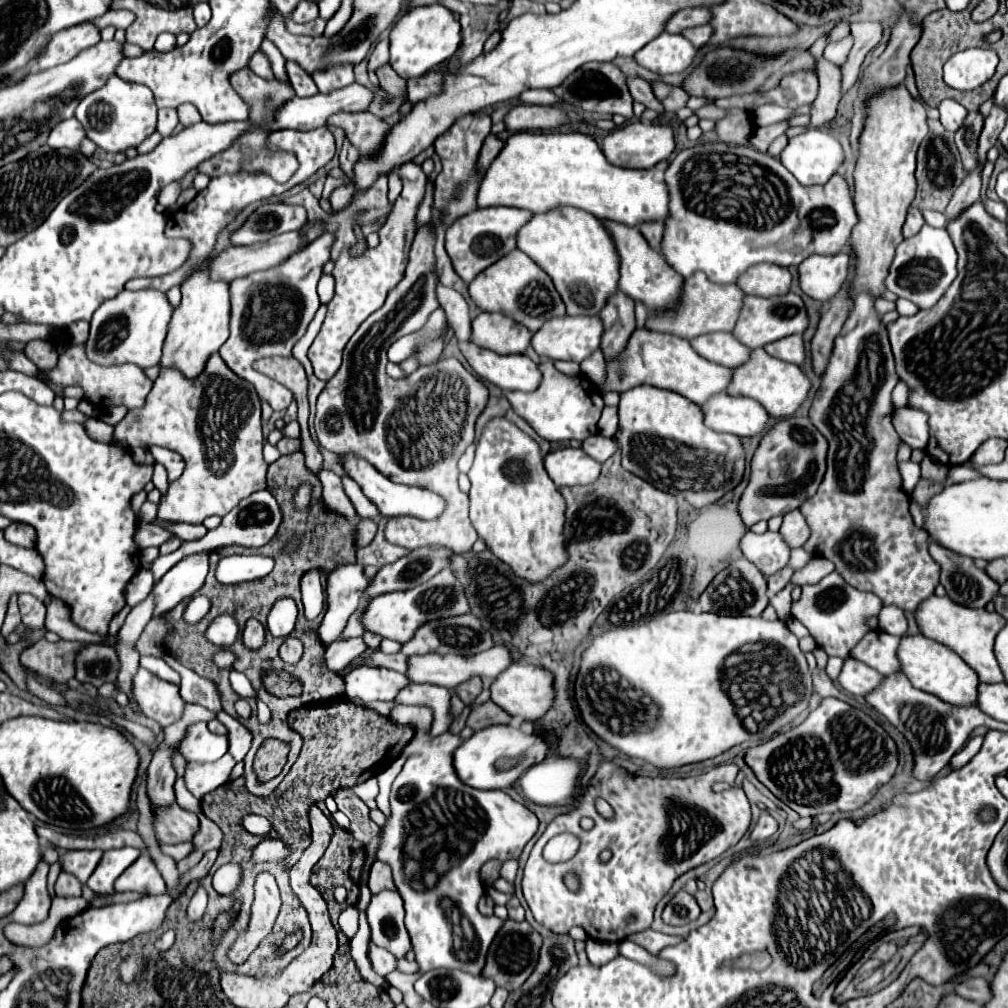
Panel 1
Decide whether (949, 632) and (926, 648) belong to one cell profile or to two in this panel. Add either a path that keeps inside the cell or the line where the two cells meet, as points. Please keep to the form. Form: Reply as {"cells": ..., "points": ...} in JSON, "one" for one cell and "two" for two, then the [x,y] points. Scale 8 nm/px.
{"cells":"two","points":[[921,634],[952,649],[969,667],[972,667],[977,672],[979,678]]}

